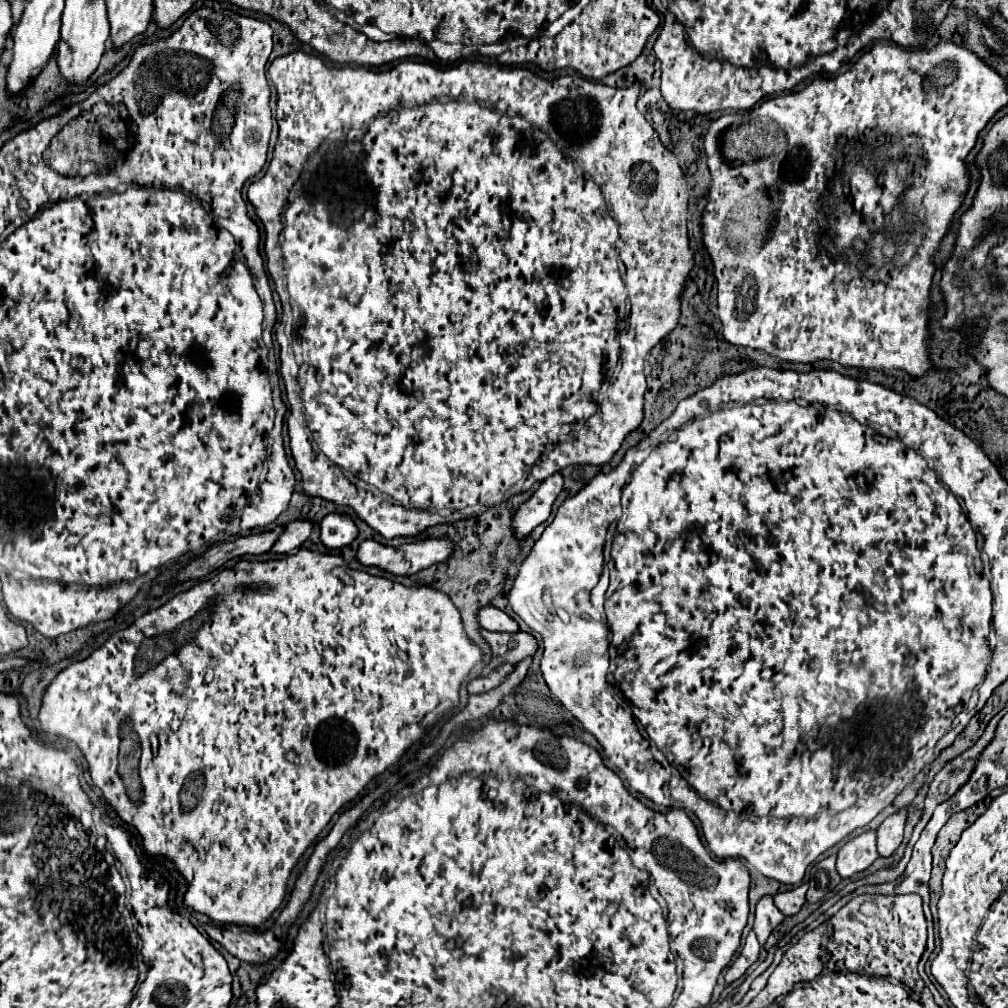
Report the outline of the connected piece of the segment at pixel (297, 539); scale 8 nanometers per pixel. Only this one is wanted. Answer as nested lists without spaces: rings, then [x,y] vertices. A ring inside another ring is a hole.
[[[298,519],[298,521],[288,523],[284,533],[276,541],[276,545],[272,547],[272,551],[274,553],[290,553],[292,549],[300,547],[310,537],[312,529],[314,529],[314,523],[308,519]]]

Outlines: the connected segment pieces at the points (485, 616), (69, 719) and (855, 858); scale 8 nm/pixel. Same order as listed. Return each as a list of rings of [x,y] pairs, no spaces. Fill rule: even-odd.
[[[488,605],[488,609],[480,609],[480,625],[488,631],[504,631],[504,633],[518,631],[518,623],[510,615],[492,605]]]
[[[302,549],[302,551],[298,551],[296,555],[288,555],[286,559],[272,559],[272,561],[252,561],[252,563],[248,563],[246,559],[242,559],[242,561],[238,561],[232,569],[222,569],[222,571],[218,571],[214,577],[210,577],[210,579],[206,579],[206,581],[200,581],[200,583],[196,583],[194,587],[190,587],[188,591],[182,591],[182,593],[178,593],[176,597],[172,597],[166,605],[162,605],[162,607],[158,607],[158,609],[152,609],[152,611],[148,611],[146,615],[142,615],[140,617],[140,621],[136,621],[136,623],[132,623],[128,629],[124,629],[124,631],[118,631],[118,633],[114,633],[102,647],[98,647],[94,653],[90,653],[86,659],[82,659],[82,661],[76,661],[76,663],[72,663],[72,665],[68,665],[66,669],[62,669],[56,677],[54,677],[54,681],[48,685],[48,689],[44,691],[44,697],[42,697],[42,705],[40,705],[40,711],[38,711],[38,721],[40,721],[40,727],[42,727],[42,731],[46,731],[46,733],[52,733],[52,735],[58,735],[58,737],[64,737],[64,739],[68,739],[68,741],[74,741],[80,749],[82,749],[82,753],[84,753],[84,757],[86,757],[86,761],[88,761],[88,769],[90,769],[90,775],[92,775],[92,781],[100,787],[100,791],[102,791],[102,795],[106,797],[106,801],[112,805],[112,809],[118,813],[118,817],[124,821],[124,823],[130,823],[130,825],[134,825],[136,829],[138,829],[138,833],[142,835],[142,839],[144,839],[144,849],[146,849],[146,853],[148,855],[162,855],[162,857],[166,857],[168,861],[172,861],[174,865],[176,865],[176,869],[180,871],[180,875],[186,879],[186,883],[188,883],[188,891],[186,891],[186,895],[184,895],[184,905],[188,905],[188,907],[192,907],[194,911],[198,911],[198,913],[204,913],[204,915],[208,915],[212,921],[216,921],[216,923],[222,923],[222,925],[248,925],[248,927],[258,927],[258,925],[262,925],[266,919],[270,919],[270,915],[282,905],[282,901],[284,901],[284,897],[286,897],[286,893],[288,893],[288,879],[290,879],[290,875],[292,875],[292,869],[296,867],[296,863],[302,859],[302,855],[306,853],[306,849],[316,841],[316,837],[320,835],[320,831],[330,823],[330,819],[334,817],[334,813],[338,813],[342,807],[346,807],[346,805],[350,805],[354,799],[358,799],[360,797],[360,793],[366,789],[366,785],[374,779],[374,777],[378,777],[378,775],[382,775],[388,767],[392,767],[394,763],[398,763],[400,759],[402,759],[402,755],[412,747],[412,745],[416,745],[420,739],[422,739],[422,731],[420,731],[420,721],[426,717],[426,713],[430,713],[430,711],[434,711],[440,703],[442,703],[442,699],[450,699],[450,701],[458,701],[460,699],[460,687],[462,687],[462,681],[470,675],[470,671],[472,671],[472,667],[476,665],[476,663],[480,663],[482,659],[484,659],[484,653],[482,653],[482,649],[474,643],[474,641],[470,641],[470,637],[466,635],[466,629],[464,629],[464,623],[462,623],[462,617],[460,617],[460,611],[458,611],[458,607],[450,601],[450,597],[446,595],[446,593],[442,593],[442,591],[438,591],[438,589],[434,589],[434,587],[430,587],[430,585],[418,585],[418,587],[406,587],[406,585],[402,585],[402,583],[396,583],[396,581],[390,581],[390,579],[386,579],[386,577],[378,577],[378,575],[370,575],[370,573],[364,571],[353,571],[351,573],[354,584],[353,585],[344,585],[338,577],[334,577],[332,573],[330,573],[330,569],[332,567],[336,567],[336,565],[342,565],[342,557],[338,557],[338,555],[330,555],[330,553],[324,553],[324,555],[320,555],[320,553],[314,553],[314,551],[308,551],[308,549]],[[356,595],[362,599],[362,603],[360,603],[360,607],[356,607],[354,605],[354,599],[356,599]],[[206,605],[212,605],[212,613],[210,613],[210,617],[200,625],[200,629],[196,631],[196,635],[192,637],[192,639],[188,639],[182,647],[178,647],[176,649],[176,653],[172,653],[172,655],[168,655],[164,661],[160,661],[158,665],[154,665],[154,667],[150,667],[146,673],[142,673],[142,675],[136,675],[136,671],[134,671],[134,661],[136,661],[136,653],[138,653],[138,649],[140,649],[140,645],[142,645],[142,641],[144,641],[144,637],[156,637],[156,635],[166,635],[166,633],[174,633],[182,623],[186,623],[188,619],[192,619],[198,611],[202,611]],[[124,723],[132,723],[132,727],[134,727],[134,731],[140,735],[140,745],[150,745],[152,746],[153,753],[156,755],[158,752],[158,746],[160,739],[160,753],[158,753],[158,757],[150,757],[150,753],[144,753],[142,755],[142,759],[140,759],[140,777],[142,777],[142,787],[144,787],[144,797],[142,797],[142,803],[140,803],[140,807],[136,807],[136,805],[132,805],[130,803],[130,799],[128,799],[128,795],[126,795],[126,789],[124,789],[124,783],[122,783],[122,779],[120,779],[120,775],[118,775],[118,743],[120,743],[120,727],[124,725]]]
[[[870,829],[854,837],[852,841],[844,843],[844,847],[838,851],[836,869],[846,879],[846,877],[852,877],[854,873],[868,869],[878,857],[880,855],[876,849],[876,831]]]

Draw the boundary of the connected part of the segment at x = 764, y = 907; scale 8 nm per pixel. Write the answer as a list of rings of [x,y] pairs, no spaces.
[[[762,897],[756,905],[756,919],[754,919],[754,931],[760,937],[762,945],[766,943],[768,935],[772,933],[772,929],[784,919],[784,915],[780,913],[780,909],[776,909],[774,899],[772,897]]]

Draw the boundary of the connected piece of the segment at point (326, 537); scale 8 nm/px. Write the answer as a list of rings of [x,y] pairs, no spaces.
[[[330,513],[320,523],[320,539],[328,549],[350,545],[358,537],[358,527],[346,513]]]

